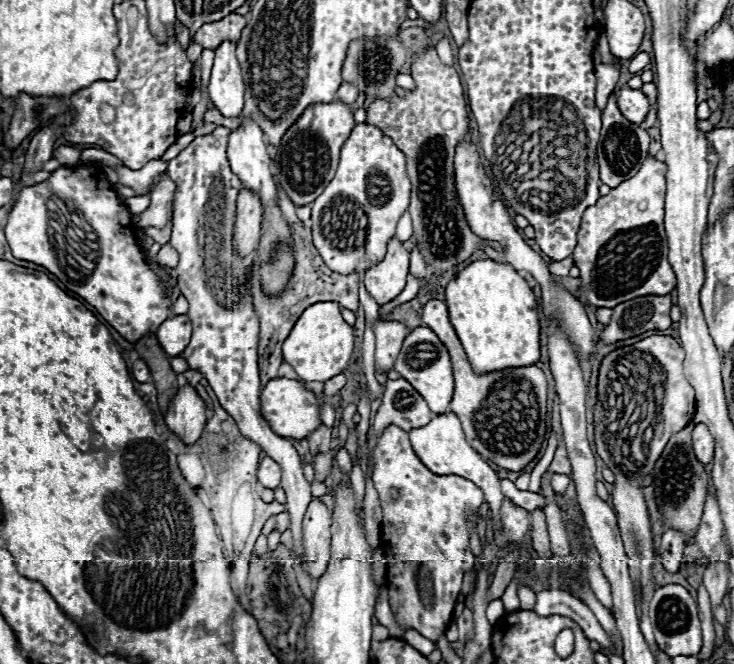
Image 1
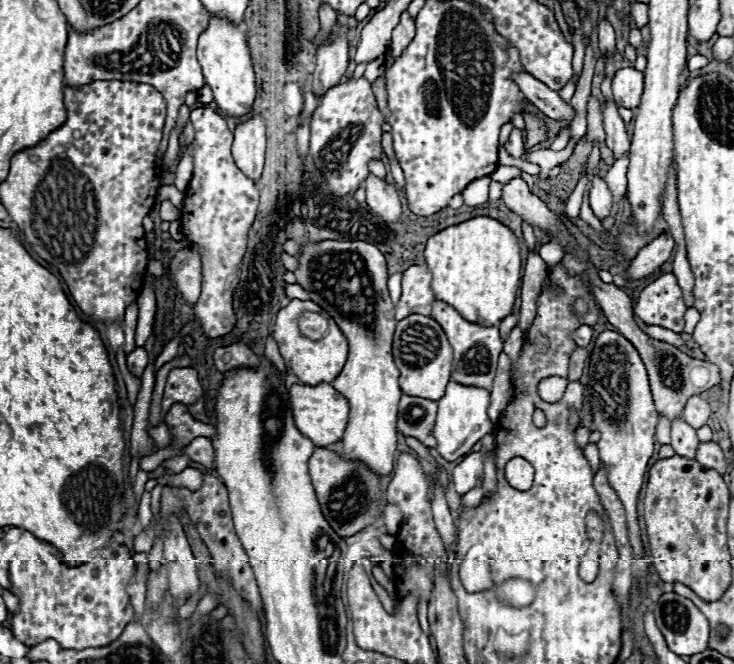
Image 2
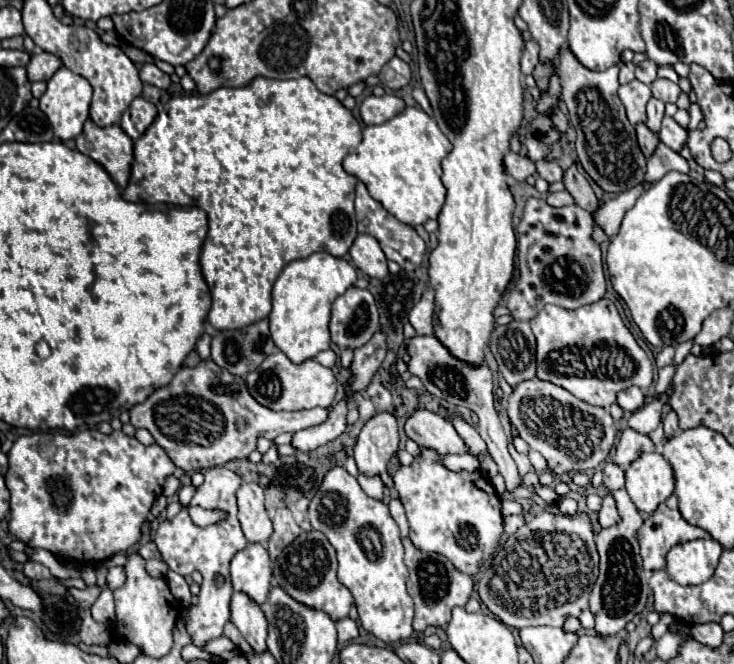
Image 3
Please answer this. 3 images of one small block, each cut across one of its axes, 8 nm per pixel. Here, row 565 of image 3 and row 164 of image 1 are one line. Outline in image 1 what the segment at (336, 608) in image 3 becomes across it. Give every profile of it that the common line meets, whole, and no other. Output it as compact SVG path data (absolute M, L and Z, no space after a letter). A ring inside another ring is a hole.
M332 100L328 104L308 106L288 128L288 132L280 140L274 166L278 166L278 182L294 204L306 206L316 200L316 196L320 196L320 192L336 172L340 148L350 136L354 124L354 112L350 110L350 106L340 100Z

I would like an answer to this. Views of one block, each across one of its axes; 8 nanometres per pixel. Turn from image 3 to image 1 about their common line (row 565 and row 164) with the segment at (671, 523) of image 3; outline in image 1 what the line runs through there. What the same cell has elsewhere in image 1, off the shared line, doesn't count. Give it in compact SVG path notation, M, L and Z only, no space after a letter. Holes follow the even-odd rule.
M648 158L634 178L612 188L610 194L586 208L574 248L574 262L580 268L582 292L596 308L614 308L638 296L664 296L676 286L668 264L668 242L664 234L664 182L666 164Z

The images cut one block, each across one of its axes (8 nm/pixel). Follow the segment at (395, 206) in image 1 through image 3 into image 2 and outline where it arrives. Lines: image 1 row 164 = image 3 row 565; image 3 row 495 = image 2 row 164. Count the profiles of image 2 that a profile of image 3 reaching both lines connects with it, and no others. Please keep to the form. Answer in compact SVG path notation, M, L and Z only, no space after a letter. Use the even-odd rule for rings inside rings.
M362 76L358 80L346 80L342 84L336 84L332 88L326 90L326 94L320 98L318 108L312 114L312 122L310 122L310 152L312 158L316 162L316 166L324 172L326 180L328 180L328 190L334 196L346 196L352 194L368 176L368 162L374 158L382 156L382 124L384 124L384 116L376 106L376 98L372 94L370 82Z

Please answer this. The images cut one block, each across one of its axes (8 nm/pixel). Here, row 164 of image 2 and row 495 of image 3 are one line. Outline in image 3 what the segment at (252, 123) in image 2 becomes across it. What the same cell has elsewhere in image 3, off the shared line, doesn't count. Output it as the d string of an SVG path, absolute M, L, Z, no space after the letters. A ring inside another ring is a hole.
M242 484L238 492L238 520L250 544L264 544L272 536L272 522L264 510L264 492L258 484Z

